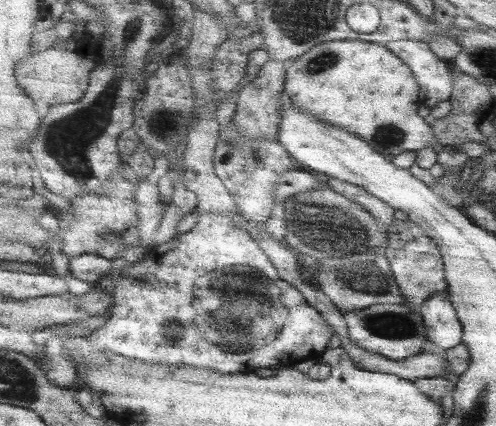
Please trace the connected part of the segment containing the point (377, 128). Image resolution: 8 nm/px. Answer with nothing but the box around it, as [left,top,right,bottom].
[285,41,445,155]

